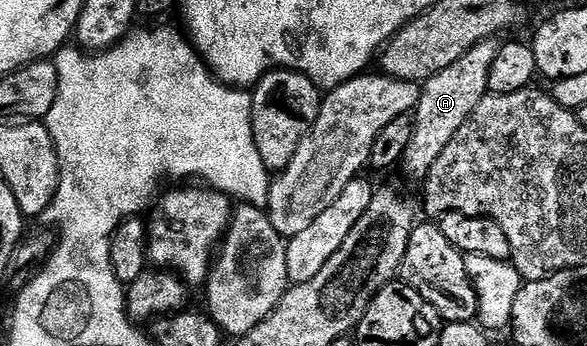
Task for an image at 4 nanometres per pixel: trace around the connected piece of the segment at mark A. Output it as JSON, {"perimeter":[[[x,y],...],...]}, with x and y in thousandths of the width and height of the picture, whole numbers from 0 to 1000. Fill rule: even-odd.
{"perimeter":[[[847,110],[823,116],[789,150],[775,185],[724,228],[710,292],[704,390],[687,454],[687,477],[700,512],[722,517],[739,474],[753,465],[761,425],[784,390],[789,367],[804,344],[814,301],[828,283],[833,260],[833,191],[847,159],[848,130]]]}

